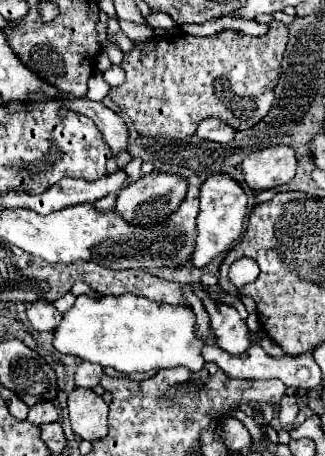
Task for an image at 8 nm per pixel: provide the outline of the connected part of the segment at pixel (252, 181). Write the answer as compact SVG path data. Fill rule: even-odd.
M275 146L249 154L243 160L245 184L251 190L267 190L287 184L297 170L293 148Z

